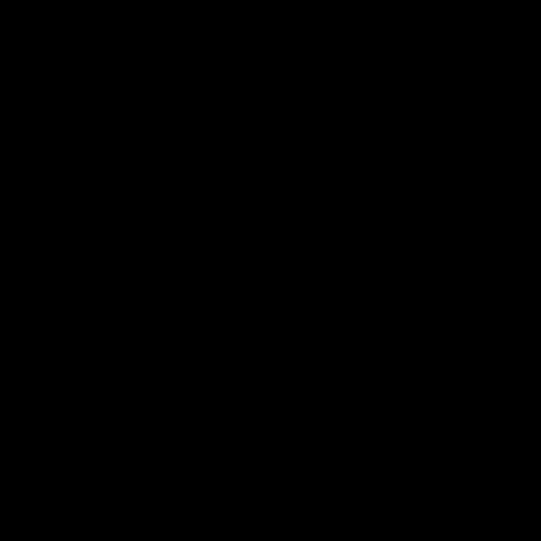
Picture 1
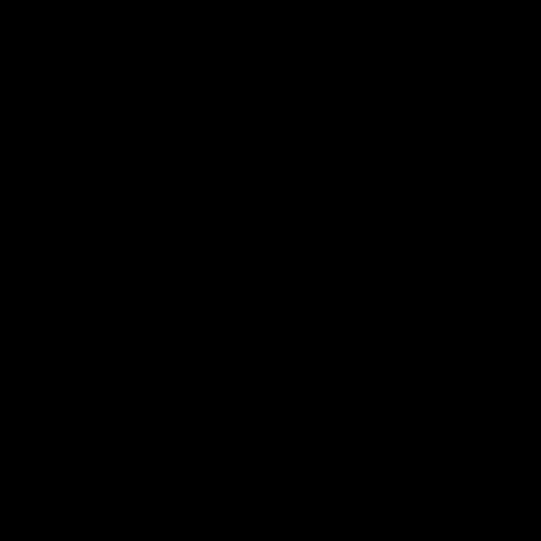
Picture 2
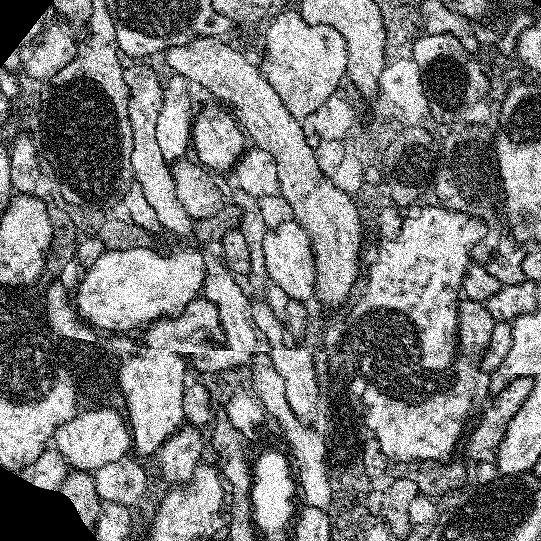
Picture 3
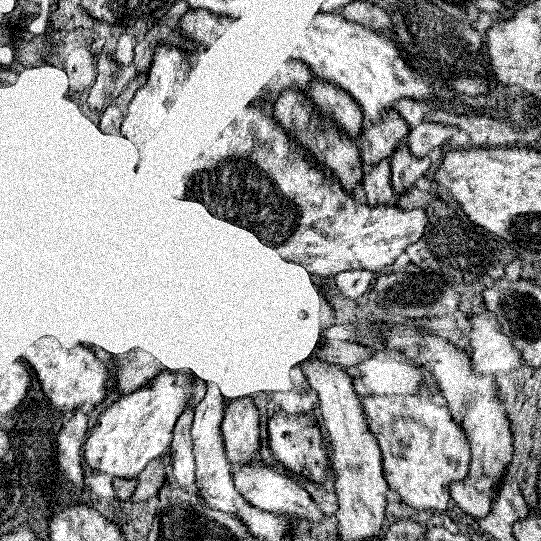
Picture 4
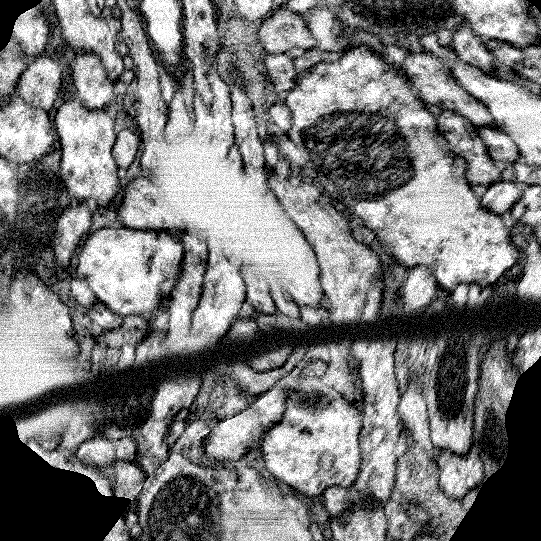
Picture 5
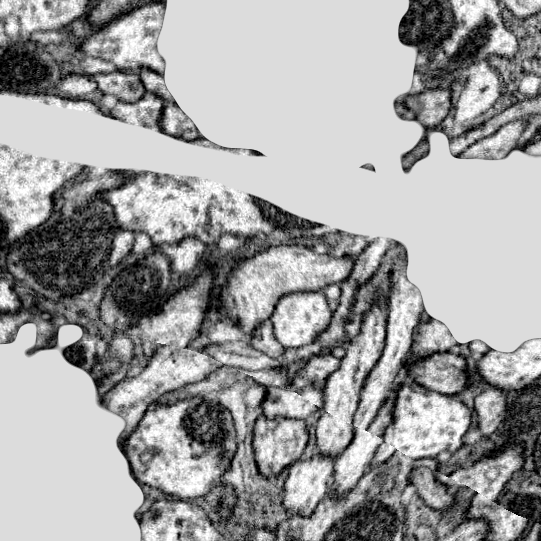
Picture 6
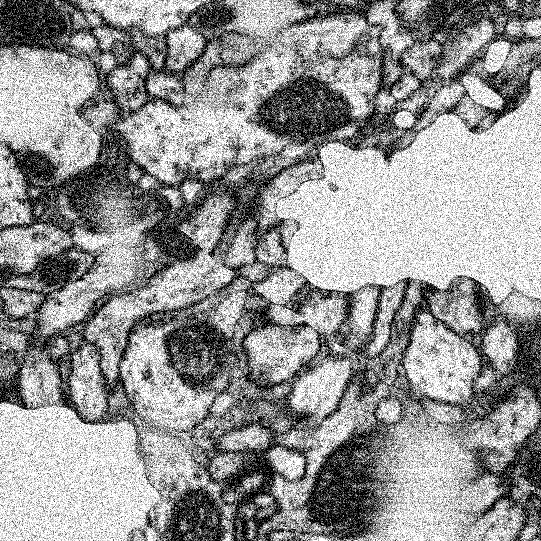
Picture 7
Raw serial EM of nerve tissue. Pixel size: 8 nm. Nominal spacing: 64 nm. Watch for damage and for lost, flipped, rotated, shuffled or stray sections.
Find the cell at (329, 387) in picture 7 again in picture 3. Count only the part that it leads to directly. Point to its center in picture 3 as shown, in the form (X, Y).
(172, 129)

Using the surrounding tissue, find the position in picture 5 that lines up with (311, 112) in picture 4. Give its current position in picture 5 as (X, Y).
(468, 130)

